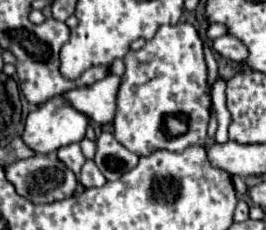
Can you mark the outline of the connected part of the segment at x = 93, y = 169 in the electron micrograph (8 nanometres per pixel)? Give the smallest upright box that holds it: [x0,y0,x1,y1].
[78,159,105,187]

